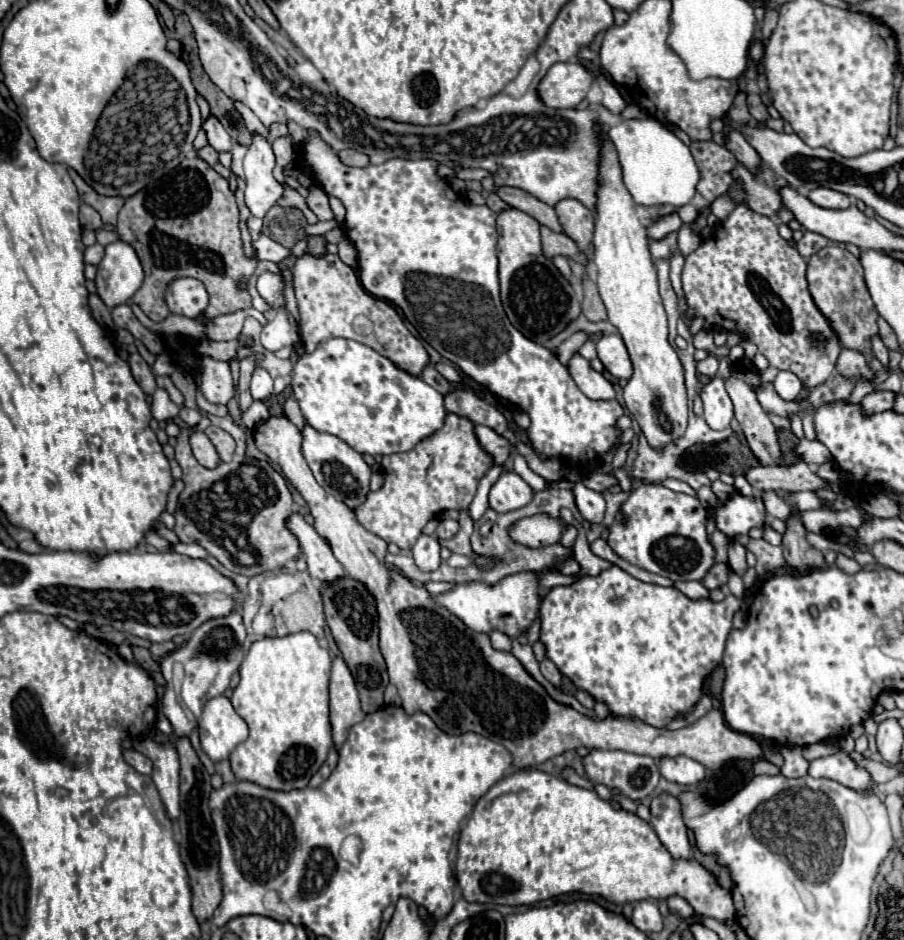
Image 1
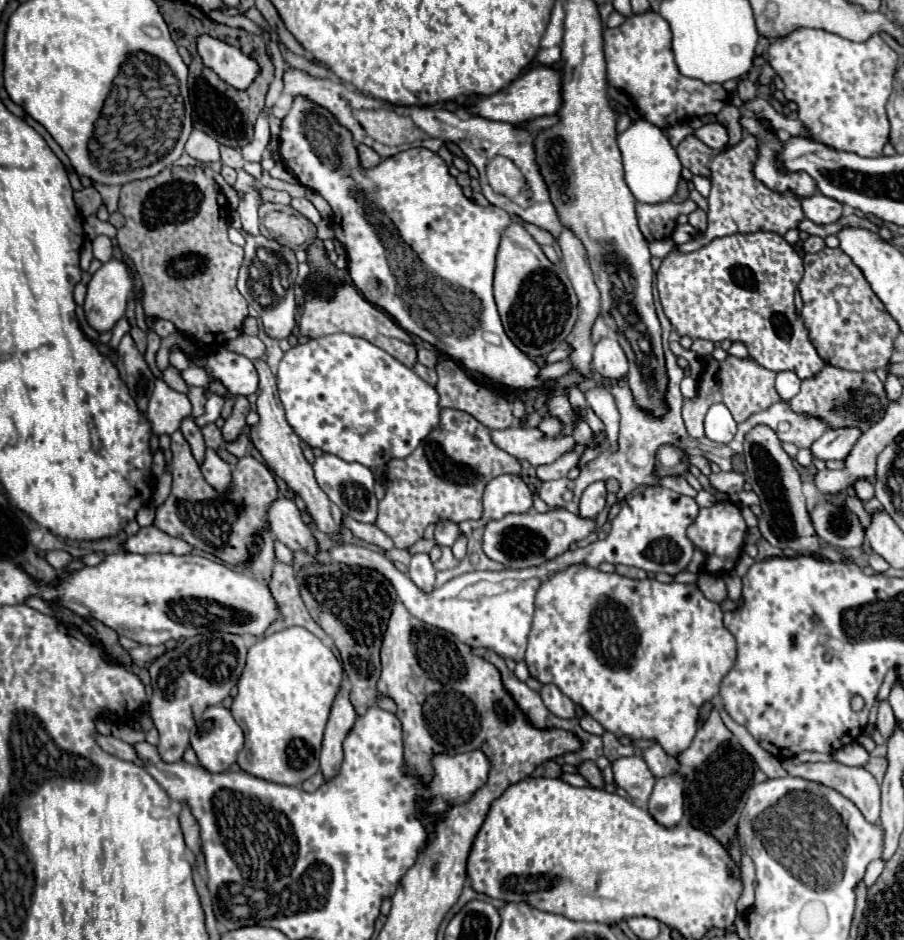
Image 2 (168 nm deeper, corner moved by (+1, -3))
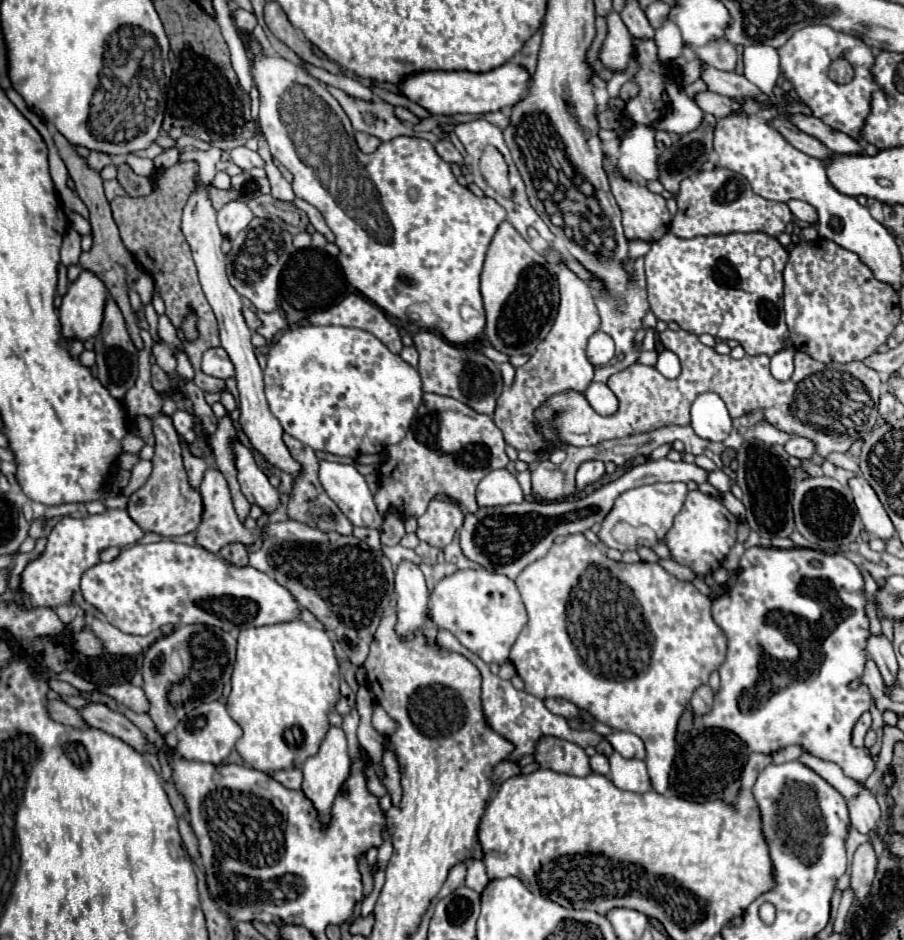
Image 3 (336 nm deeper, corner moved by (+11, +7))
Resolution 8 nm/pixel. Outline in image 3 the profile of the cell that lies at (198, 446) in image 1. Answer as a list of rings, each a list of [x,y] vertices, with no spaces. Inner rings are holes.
[[[208,469],[204,475],[204,481],[200,485],[200,495],[202,495],[202,519],[200,525],[196,527],[194,535],[196,535],[196,545],[210,551],[210,553],[218,553],[222,547],[230,545],[230,543],[242,543],[244,547],[254,545],[254,535],[252,531],[248,531],[244,527],[244,523],[238,519],[234,507],[232,507],[232,499],[230,499],[230,491],[228,491],[228,483],[224,479],[224,475],[218,469]]]

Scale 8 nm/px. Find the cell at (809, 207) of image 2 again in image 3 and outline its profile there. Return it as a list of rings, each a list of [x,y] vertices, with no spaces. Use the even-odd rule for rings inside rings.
[[[792,199],[792,201],[788,201],[788,207],[790,207],[790,211],[794,213],[794,217],[798,217],[798,219],[804,221],[804,223],[814,225],[814,223],[818,221],[818,211],[816,211],[810,203],[806,203],[806,201],[796,201],[796,199]]]

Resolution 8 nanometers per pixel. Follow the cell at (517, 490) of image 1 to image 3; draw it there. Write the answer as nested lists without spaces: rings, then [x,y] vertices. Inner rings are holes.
[[[498,469],[498,471],[490,471],[478,483],[476,501],[478,507],[496,507],[496,505],[522,503],[524,495],[514,475],[508,473],[506,469]]]

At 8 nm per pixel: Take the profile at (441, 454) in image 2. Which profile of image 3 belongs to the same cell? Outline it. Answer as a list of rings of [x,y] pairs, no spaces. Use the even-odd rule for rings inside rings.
[[[424,393],[410,431],[400,443],[388,447],[388,459],[380,465],[376,507],[382,515],[388,507],[398,507],[406,517],[420,517],[434,495],[446,493],[458,499],[468,513],[474,513],[478,509],[474,491],[480,479],[494,469],[504,469],[510,461],[504,447],[502,431],[498,431],[490,415],[476,413],[452,397]]]

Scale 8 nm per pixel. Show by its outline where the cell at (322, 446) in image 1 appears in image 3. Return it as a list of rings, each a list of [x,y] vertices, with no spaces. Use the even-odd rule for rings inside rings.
[[[322,461],[320,483],[352,525],[370,529],[382,527],[382,515],[376,509],[372,491],[354,465]]]

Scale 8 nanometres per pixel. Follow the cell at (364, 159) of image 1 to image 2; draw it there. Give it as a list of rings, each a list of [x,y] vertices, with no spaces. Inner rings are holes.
[[[356,145],[356,149],[358,149],[360,165],[362,165],[364,169],[376,167],[376,165],[380,163],[380,155],[378,155],[374,149],[370,149],[370,147],[366,147],[366,145]]]

